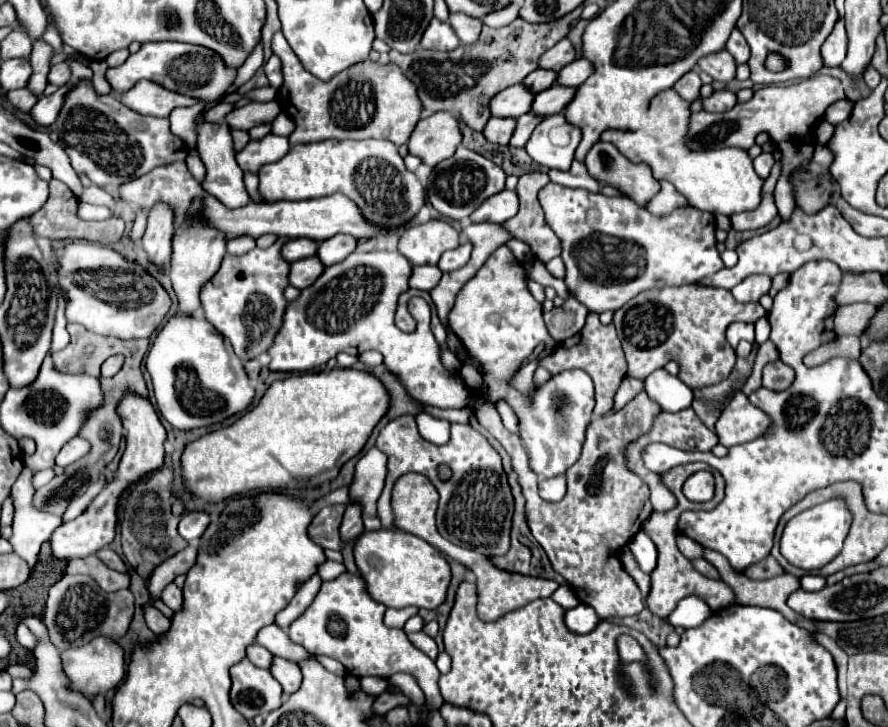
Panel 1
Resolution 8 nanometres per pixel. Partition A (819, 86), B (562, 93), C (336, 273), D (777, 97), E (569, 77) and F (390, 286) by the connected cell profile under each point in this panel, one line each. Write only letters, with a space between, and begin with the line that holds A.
A D
B
C F
E

